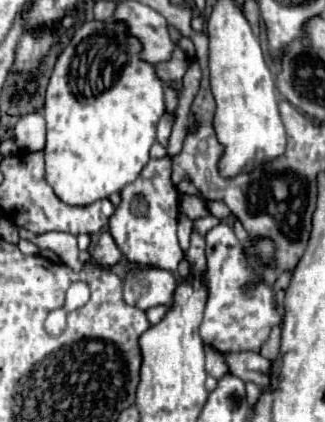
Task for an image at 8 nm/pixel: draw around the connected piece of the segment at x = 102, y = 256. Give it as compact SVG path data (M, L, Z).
M104 231L98 239L98 245L94 247L92 259L100 265L100 267L112 267L122 259L122 251L118 249L118 245L114 243L112 235L108 231Z

